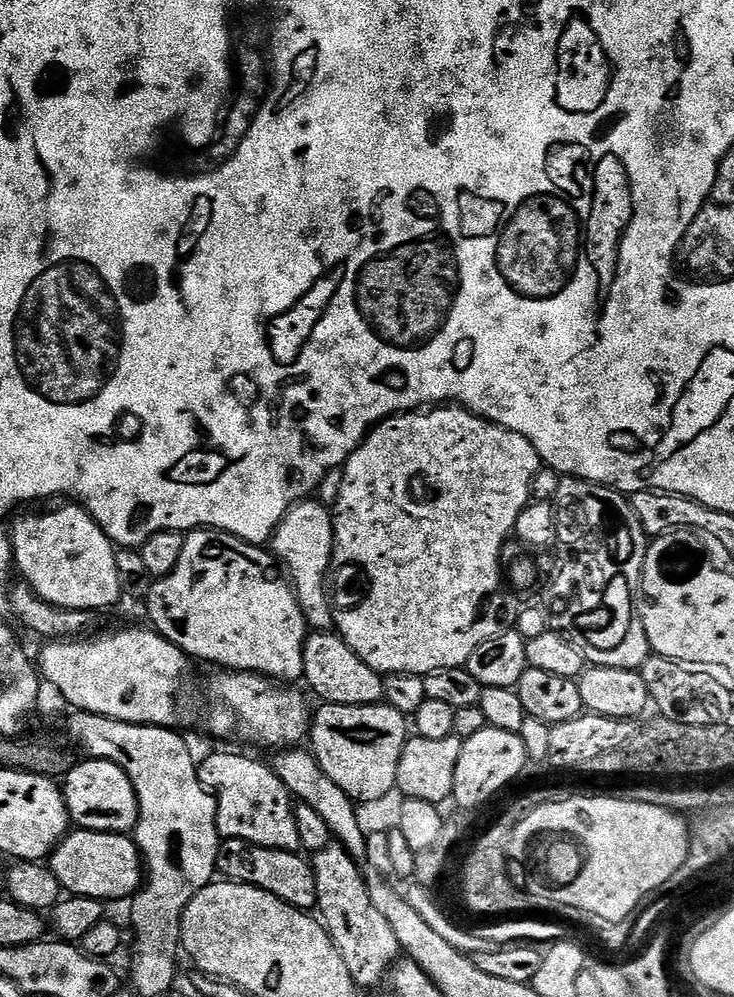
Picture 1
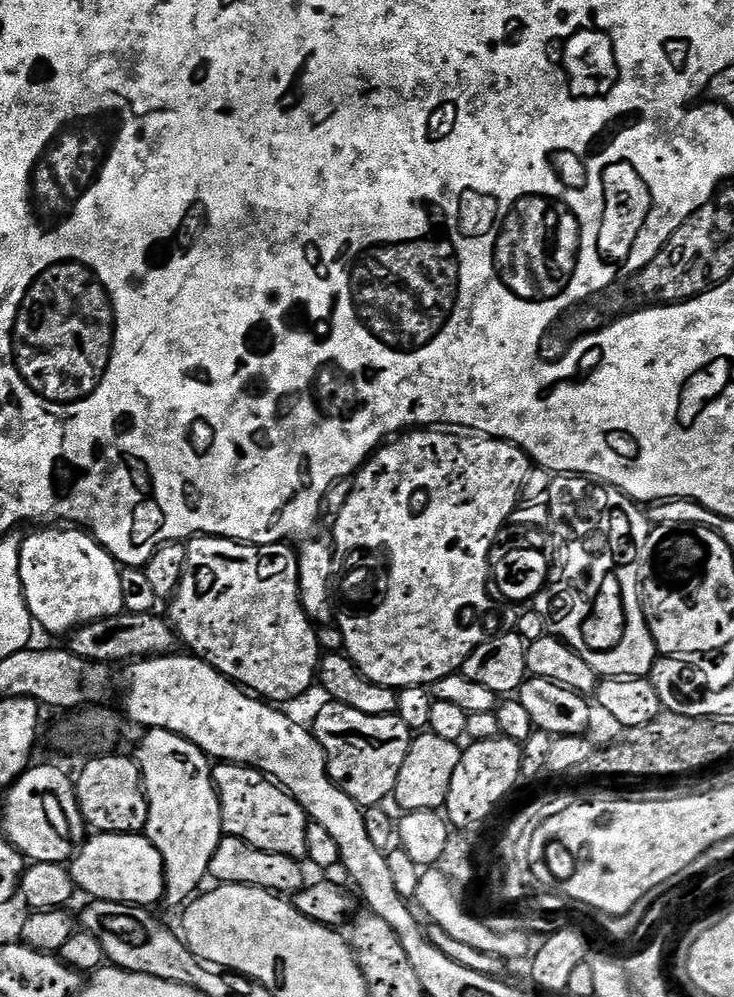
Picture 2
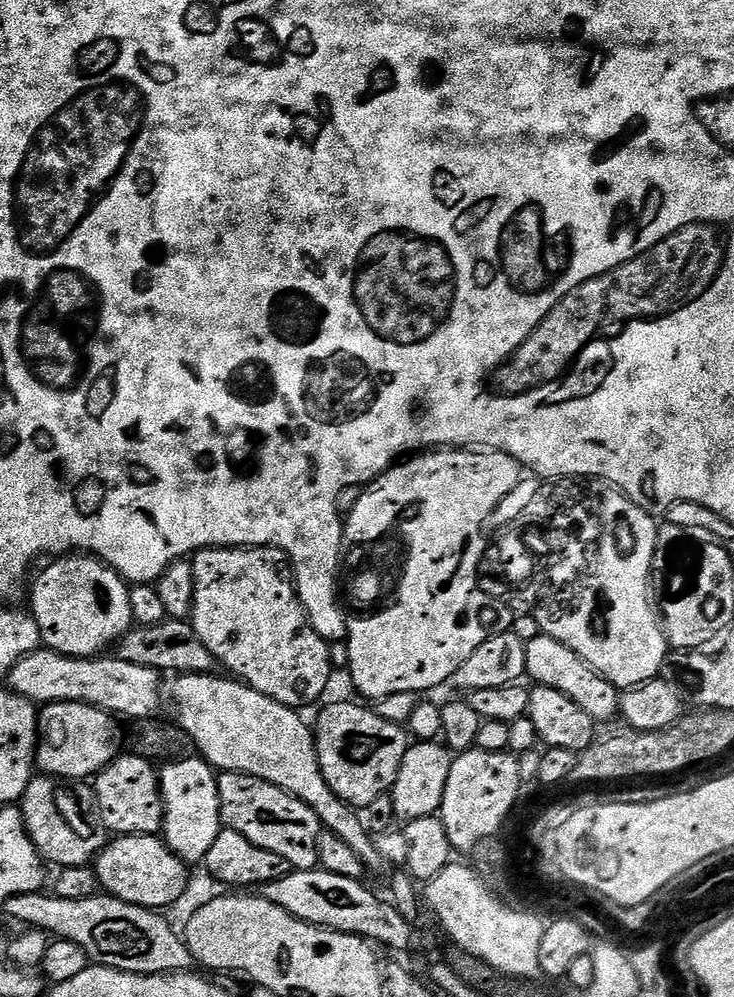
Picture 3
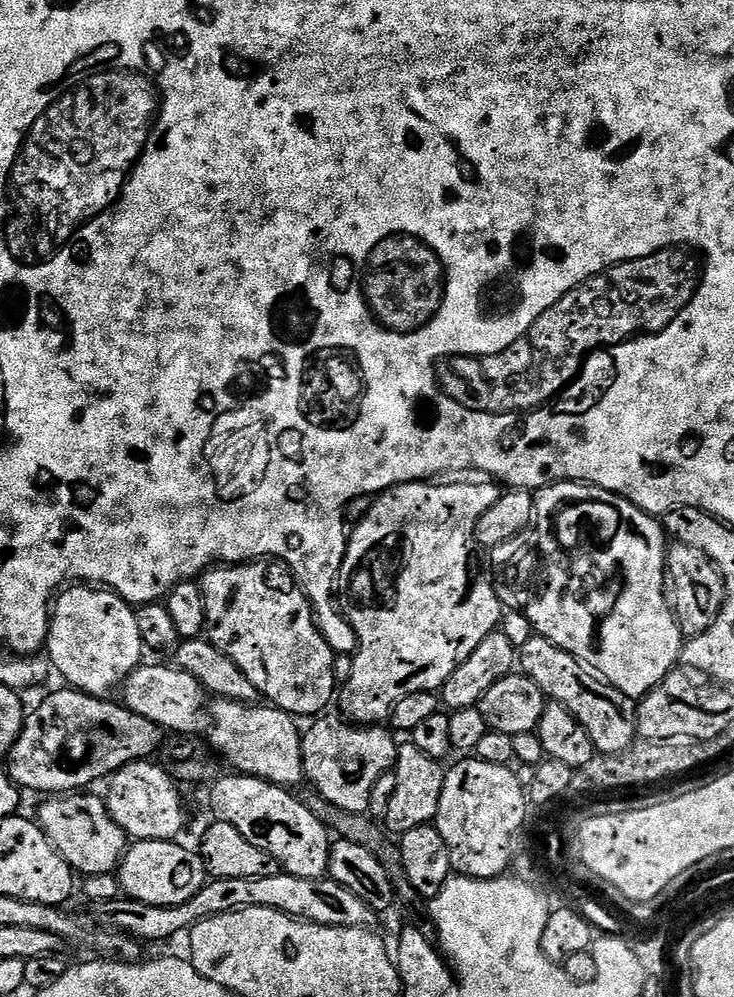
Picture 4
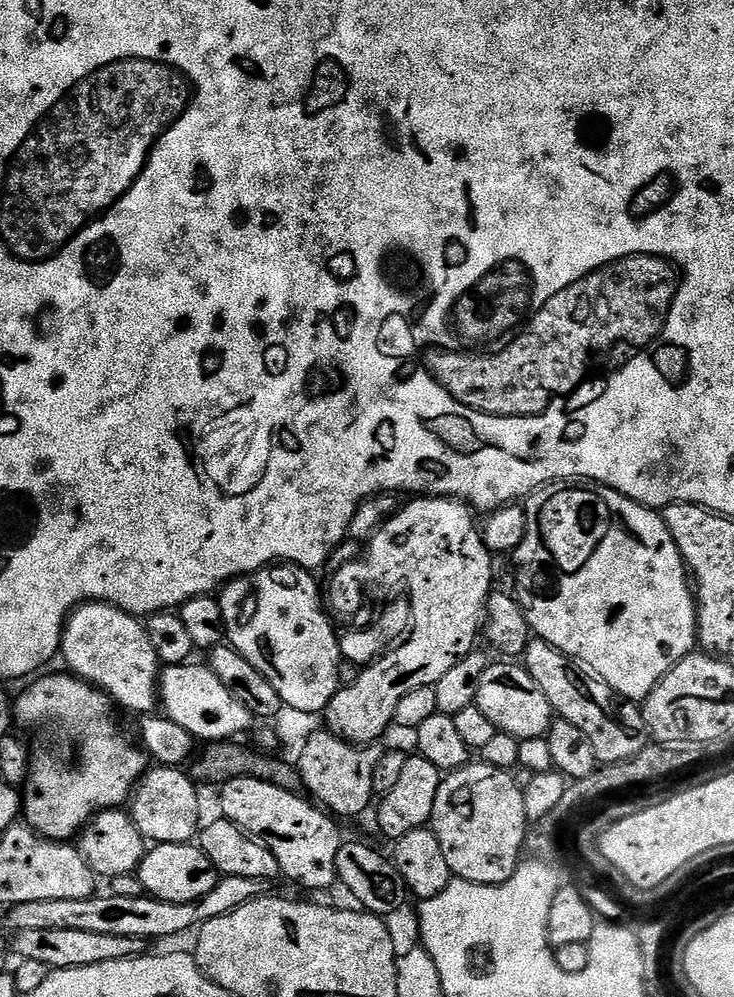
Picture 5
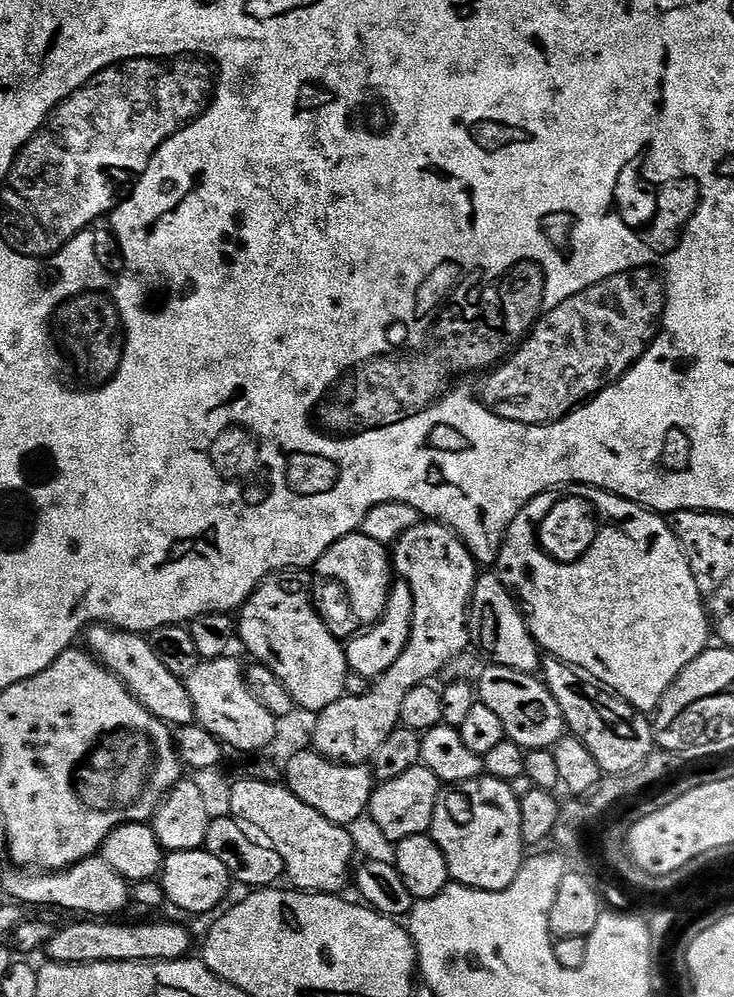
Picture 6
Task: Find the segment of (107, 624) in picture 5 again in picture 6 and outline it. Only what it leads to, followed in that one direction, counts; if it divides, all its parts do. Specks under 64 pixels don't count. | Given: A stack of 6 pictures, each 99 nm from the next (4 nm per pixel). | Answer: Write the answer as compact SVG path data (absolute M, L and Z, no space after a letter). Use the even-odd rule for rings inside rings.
M94 624L87 629L86 640L87 636L87 651L95 656L108 671L113 672L128 687L128 691L136 697L137 702L146 710L150 710L150 714L154 714L169 726L191 725L195 721L196 707L192 704L187 683L181 677L170 674L170 670L166 670L166 666L162 666L162 661L156 657L154 650L150 650L147 639L141 633L121 632L107 624Z

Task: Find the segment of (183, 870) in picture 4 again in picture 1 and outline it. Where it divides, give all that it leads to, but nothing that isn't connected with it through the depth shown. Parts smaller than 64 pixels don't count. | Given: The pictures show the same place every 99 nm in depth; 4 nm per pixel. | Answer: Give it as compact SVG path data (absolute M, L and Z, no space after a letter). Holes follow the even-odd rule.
M69 831L52 849L50 867L61 889L74 896L111 902L136 895L142 883L142 857L135 839L119 832Z

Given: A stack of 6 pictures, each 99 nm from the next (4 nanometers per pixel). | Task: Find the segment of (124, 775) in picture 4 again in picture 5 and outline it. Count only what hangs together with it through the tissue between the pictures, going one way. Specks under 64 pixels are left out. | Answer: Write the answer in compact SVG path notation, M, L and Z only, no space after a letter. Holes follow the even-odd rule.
M149 767L132 793L130 815L134 826L138 826L145 841L153 845L193 843L202 827L199 791L196 781L183 767Z

